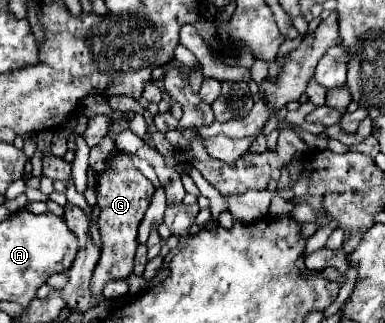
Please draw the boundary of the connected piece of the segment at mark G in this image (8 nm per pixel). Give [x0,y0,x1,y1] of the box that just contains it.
[92,153,154,295]

